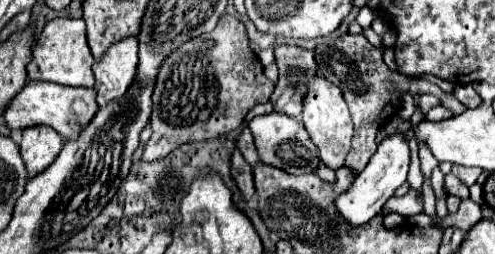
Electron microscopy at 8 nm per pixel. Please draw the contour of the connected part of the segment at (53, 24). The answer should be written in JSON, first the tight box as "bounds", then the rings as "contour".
{"bounds":[27,17,93,87],"contour":[[[55,17],[47,21],[41,35],[33,47],[33,59],[27,65],[27,73],[31,81],[51,81],[71,87],[93,87],[93,55],[87,45],[85,37],[85,21],[83,19],[69,19],[69,17]]]}

